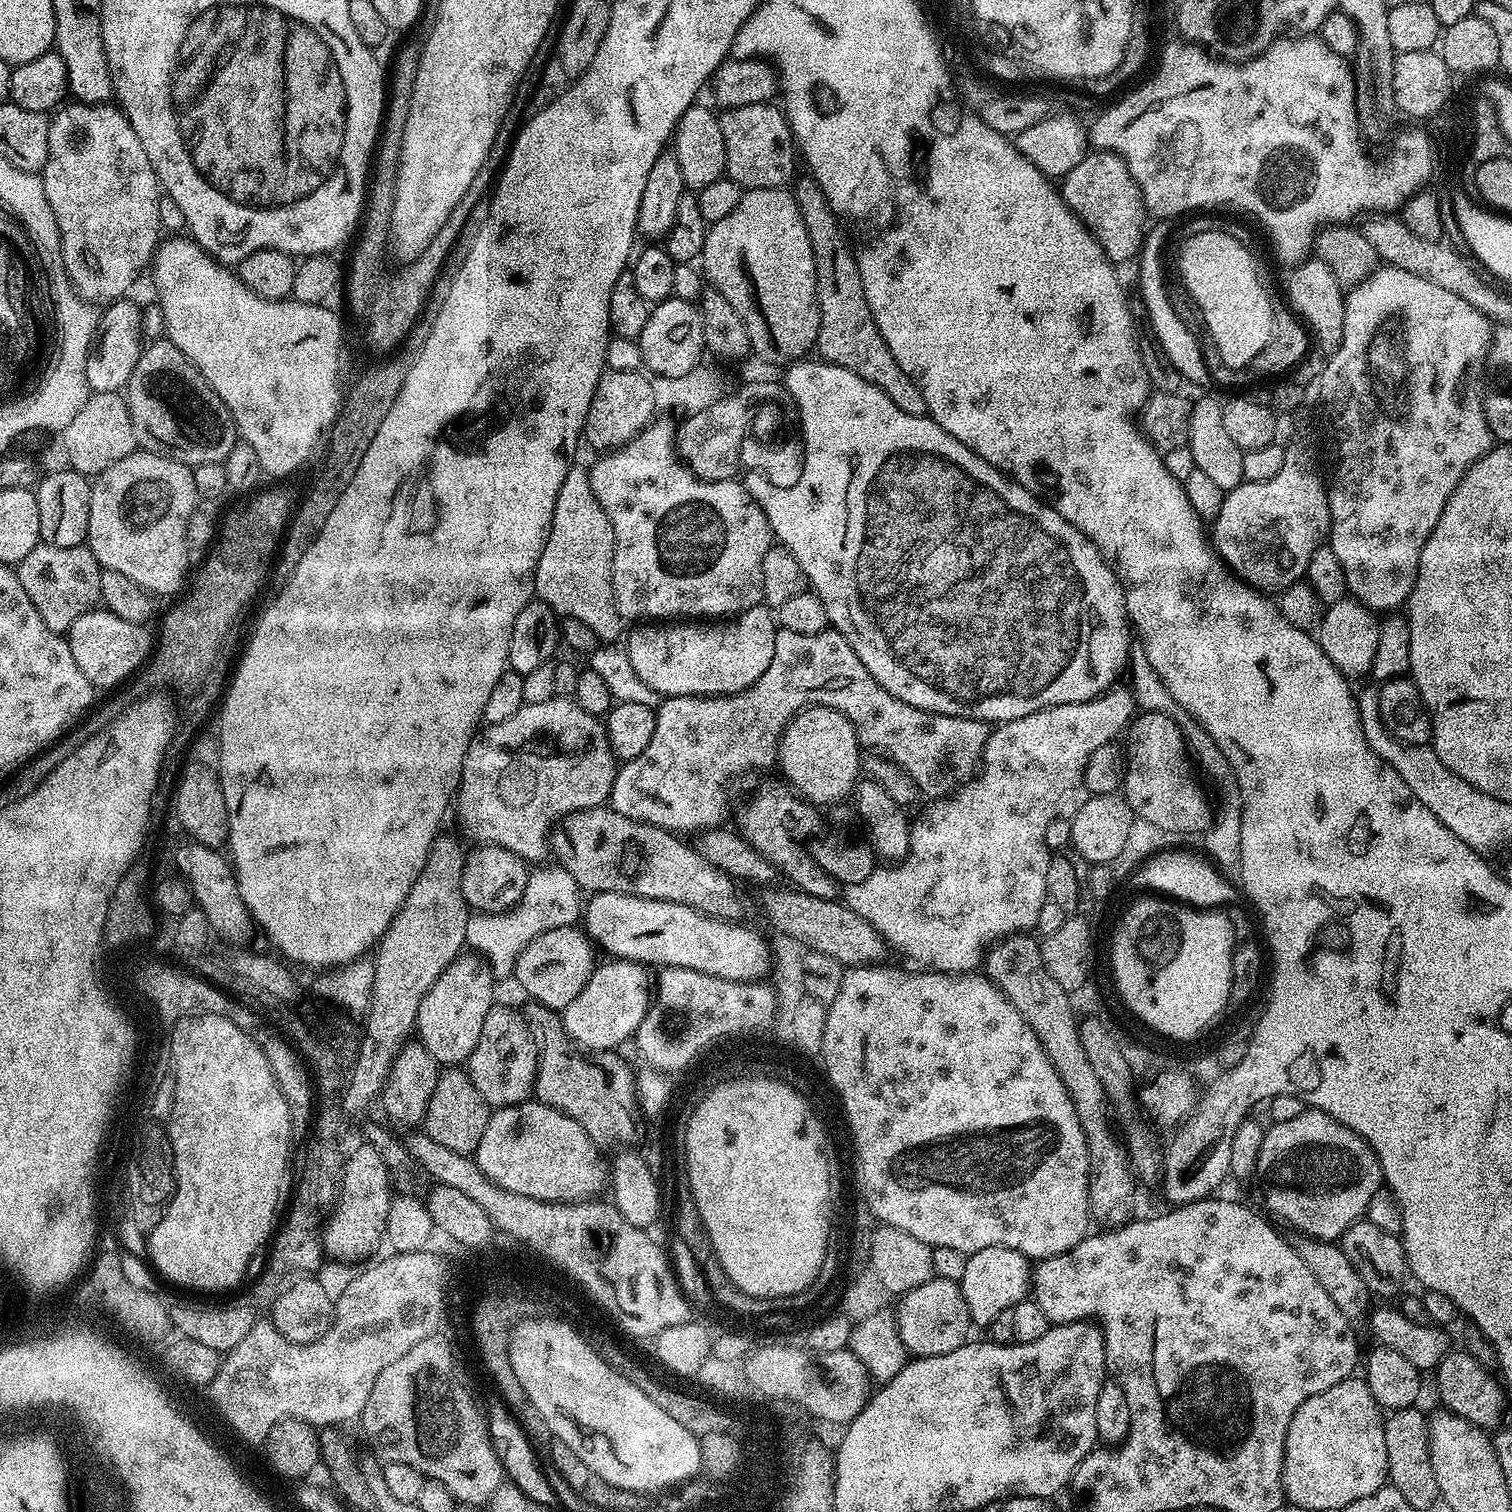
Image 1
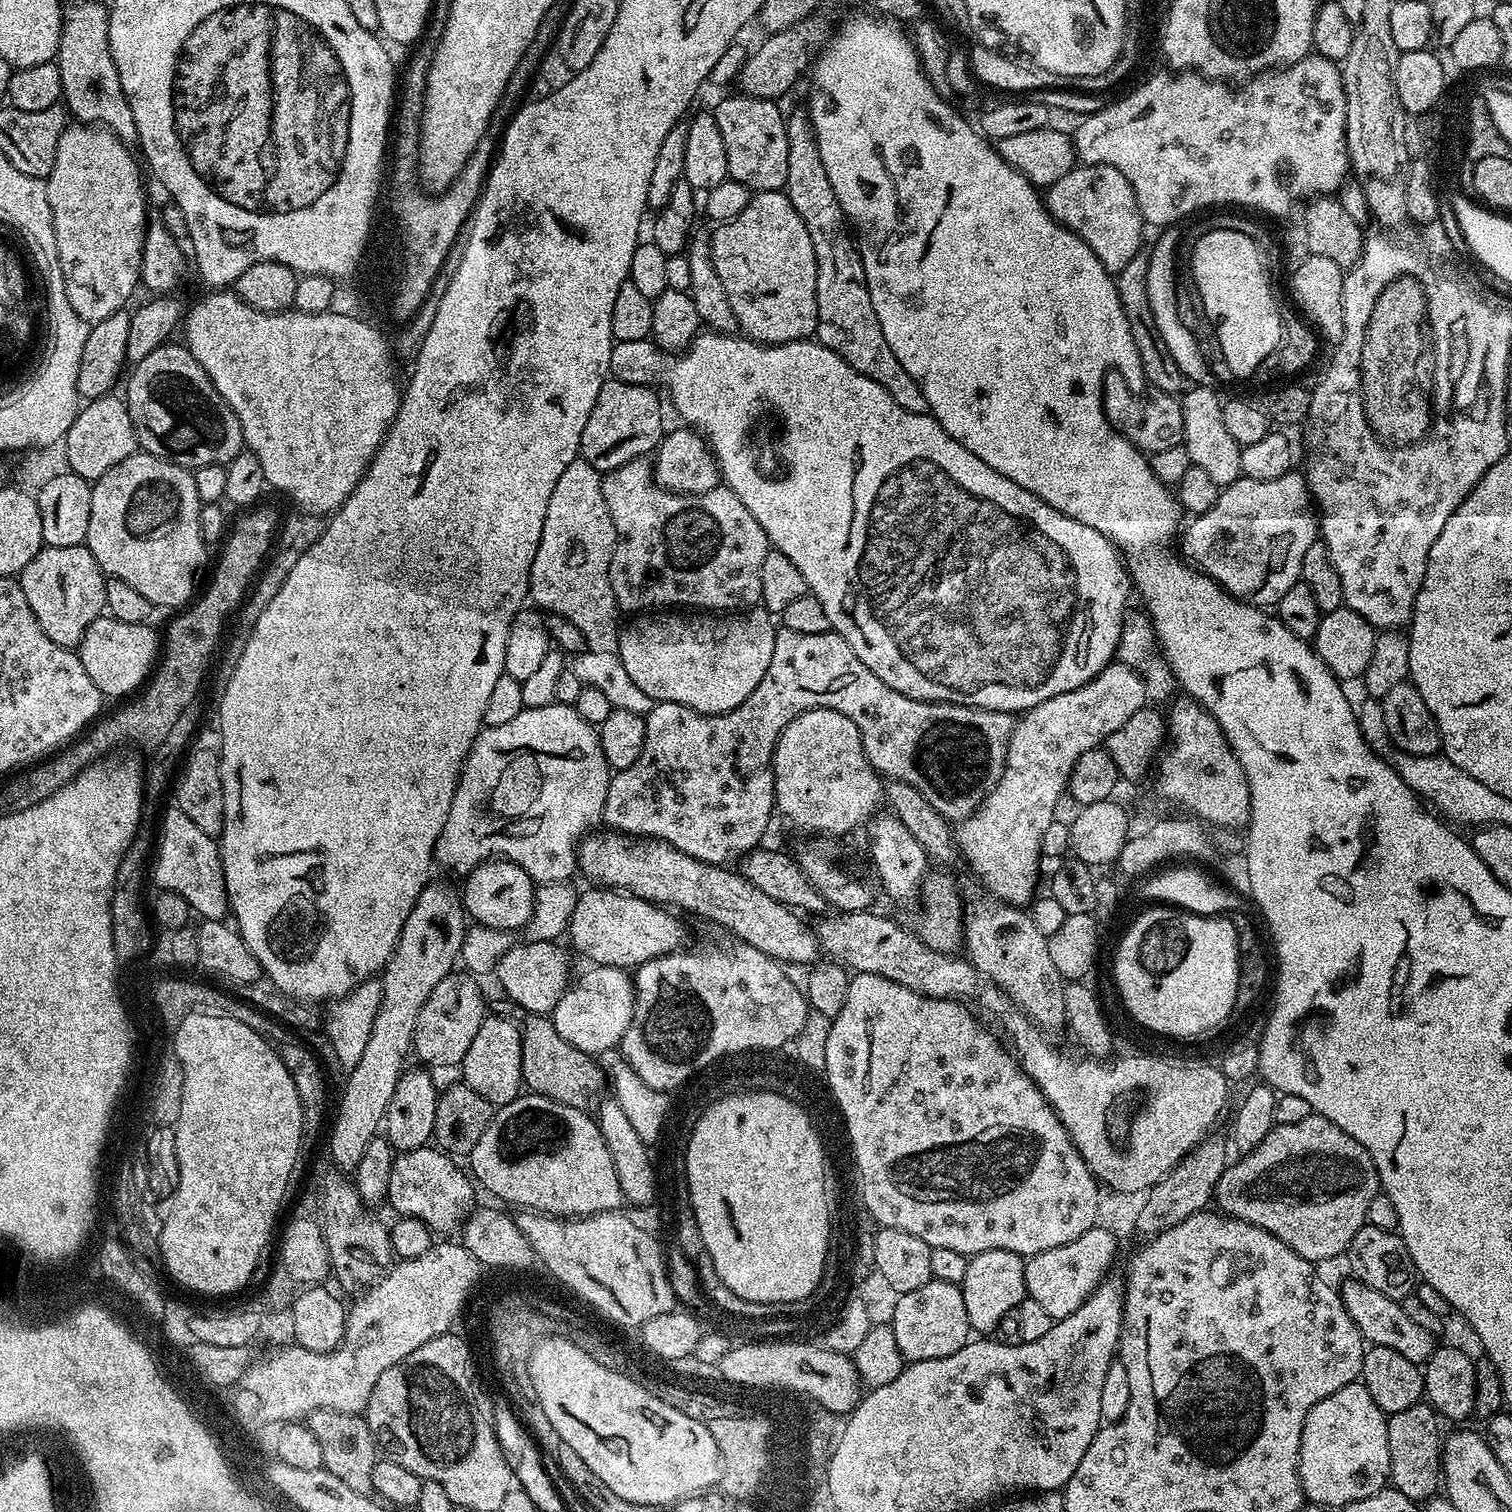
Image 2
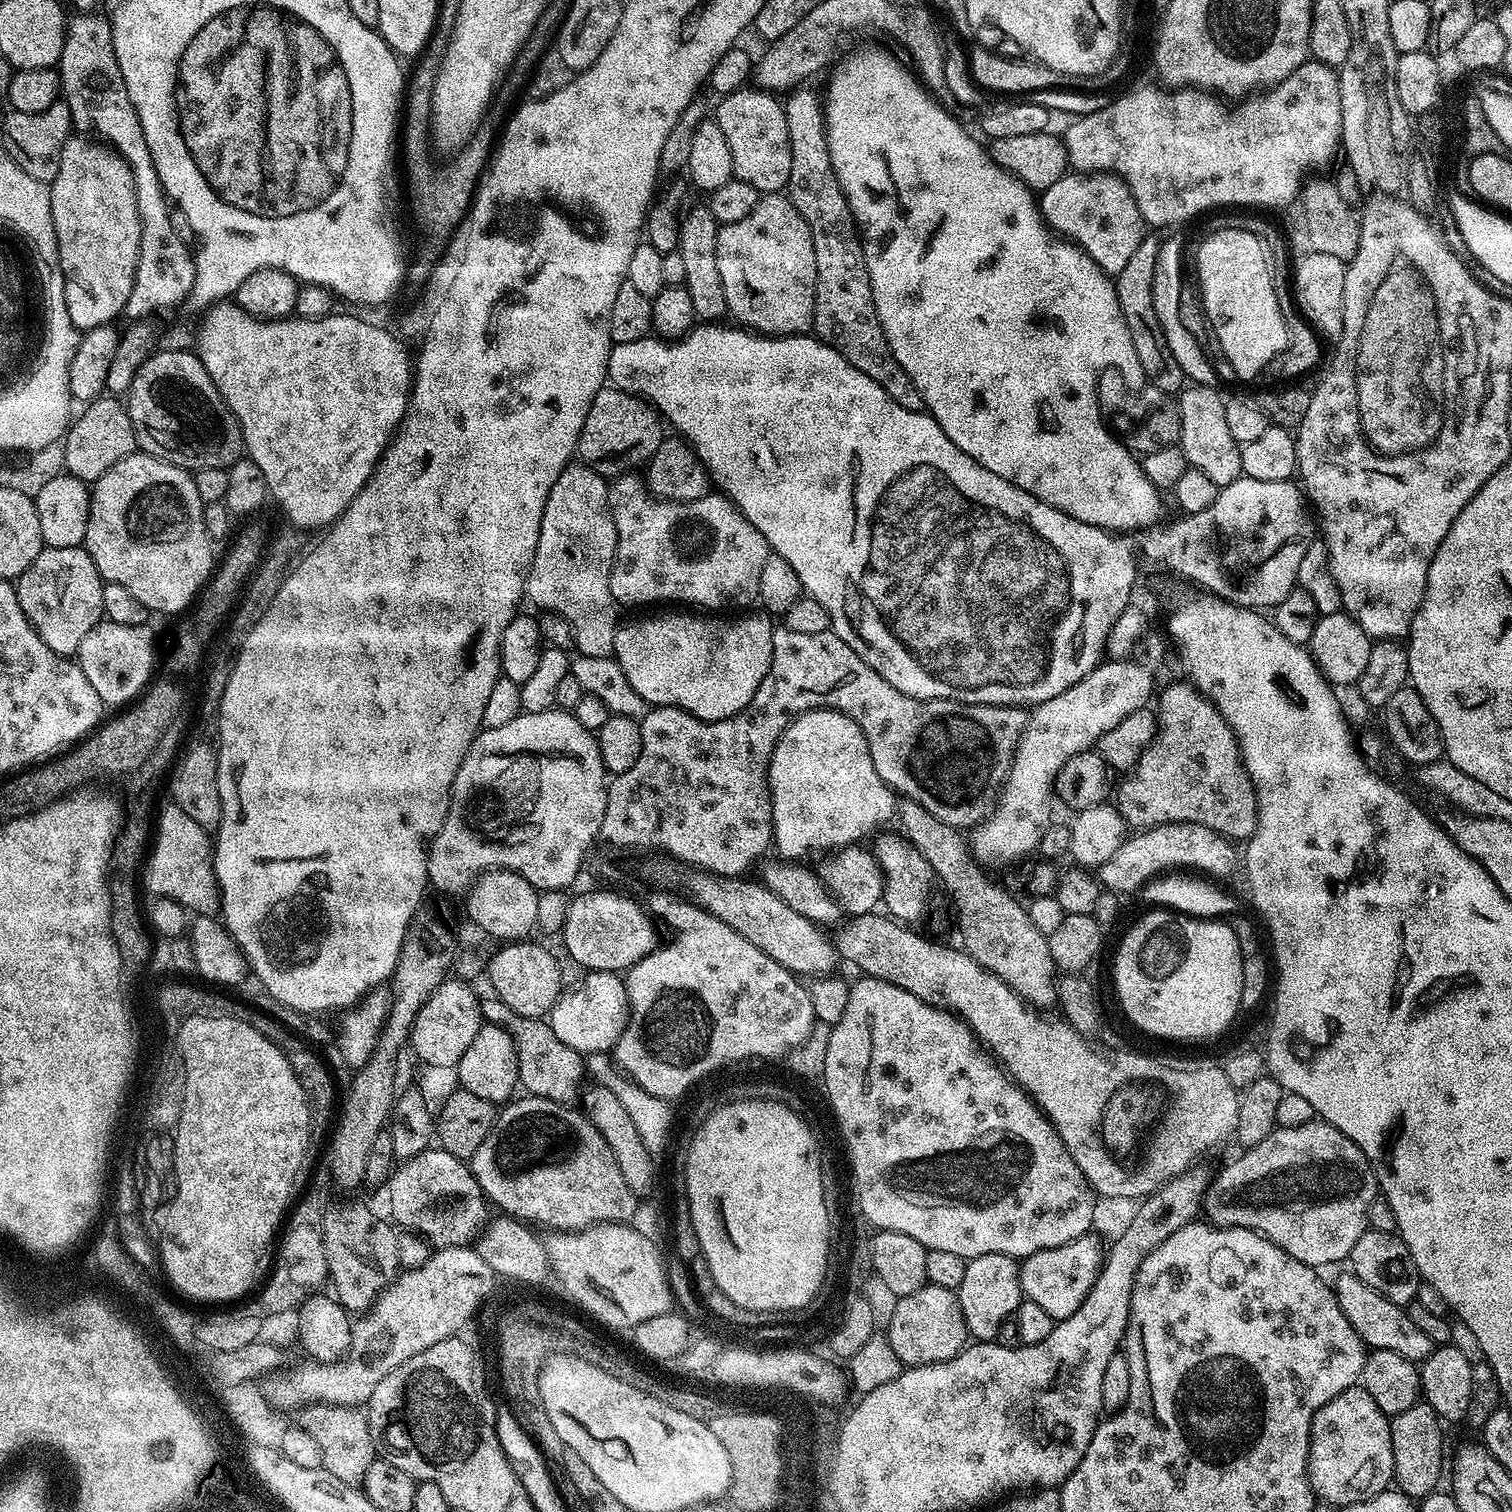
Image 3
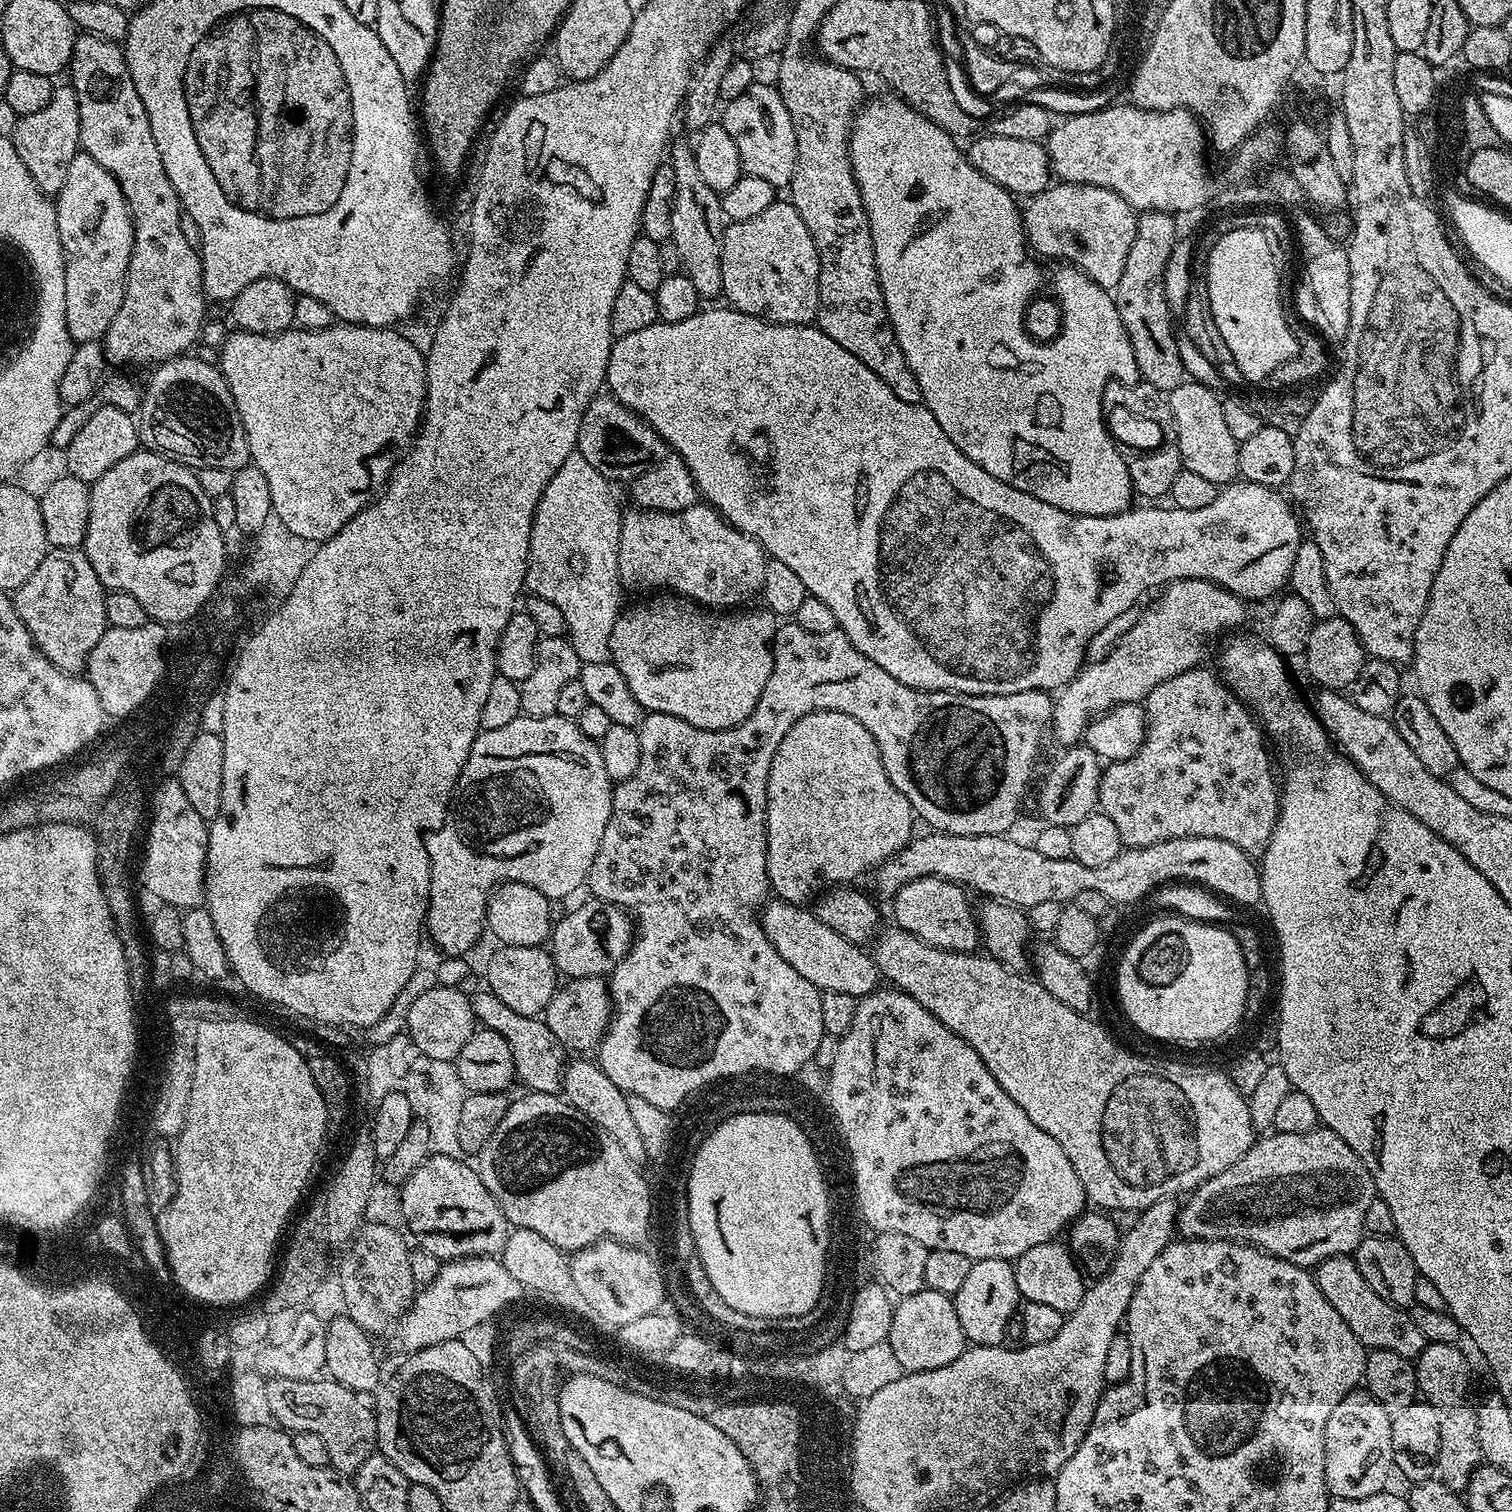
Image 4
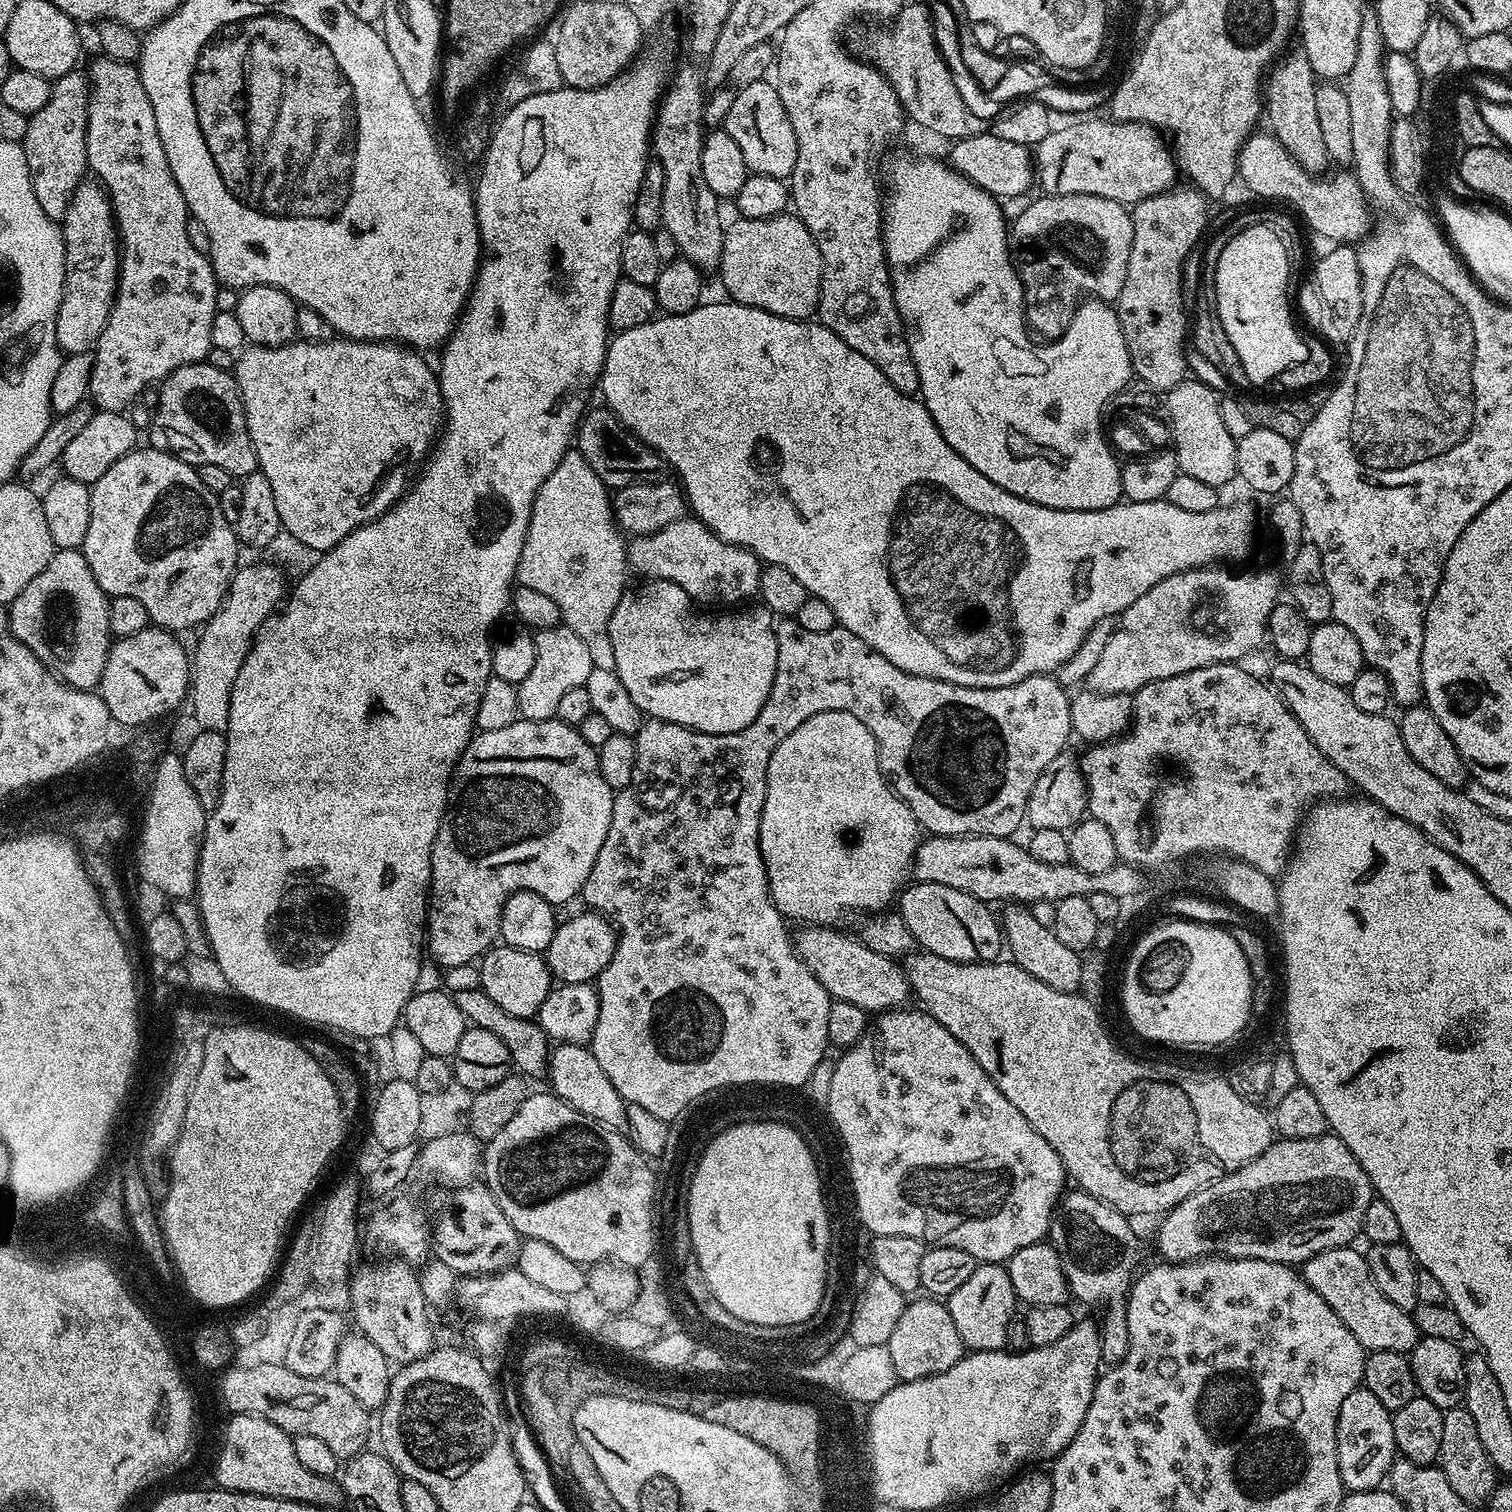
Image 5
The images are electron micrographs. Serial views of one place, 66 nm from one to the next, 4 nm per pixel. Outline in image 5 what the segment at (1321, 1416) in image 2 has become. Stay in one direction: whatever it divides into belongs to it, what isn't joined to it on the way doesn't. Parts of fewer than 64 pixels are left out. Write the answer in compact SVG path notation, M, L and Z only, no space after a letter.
M1358 1387L1346 1394L1342 1410L1338 1410L1336 1423L1336 1450L1338 1452L1338 1470L1348 1492L1371 1492L1379 1489L1391 1473L1392 1465L1397 1459L1394 1442L1392 1413L1370 1390Z

